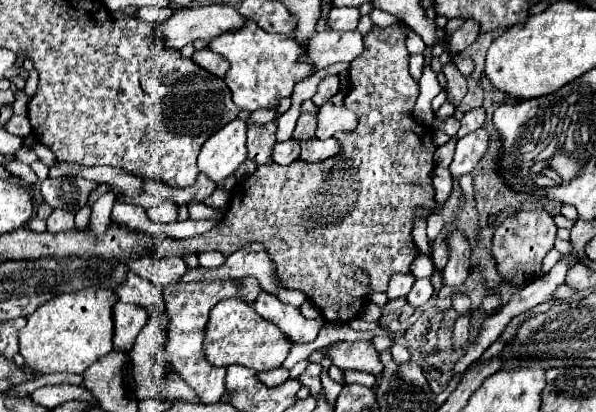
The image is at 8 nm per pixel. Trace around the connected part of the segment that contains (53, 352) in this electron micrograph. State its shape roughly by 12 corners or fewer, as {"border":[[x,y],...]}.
{"border":[[110,289],[52,297],[18,347],[38,373],[84,373],[112,351]]}

